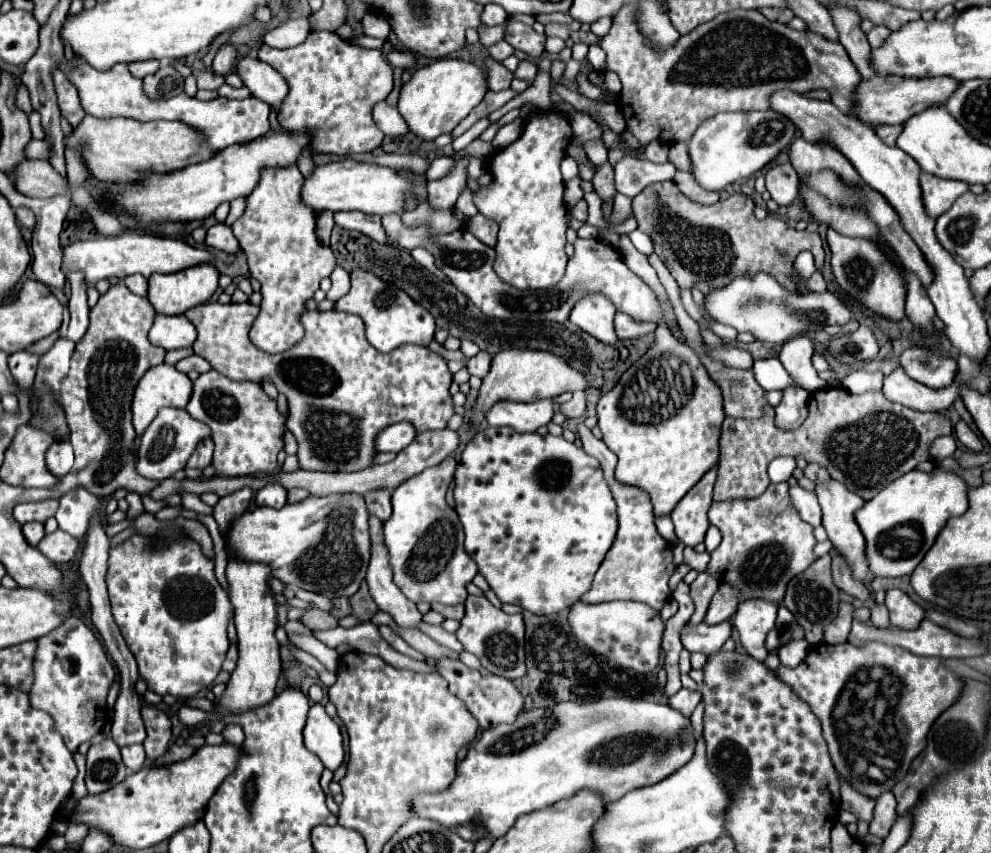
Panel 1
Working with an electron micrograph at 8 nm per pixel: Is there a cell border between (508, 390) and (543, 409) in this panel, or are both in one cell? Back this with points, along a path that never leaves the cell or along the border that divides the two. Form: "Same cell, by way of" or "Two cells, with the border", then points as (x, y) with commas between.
Two cells, with the border (484, 424), (486, 414), (492, 409), (492, 406), (494, 406), (494, 404), (503, 401), (510, 401), (515, 403), (530, 403), (538, 400), (553, 399)

